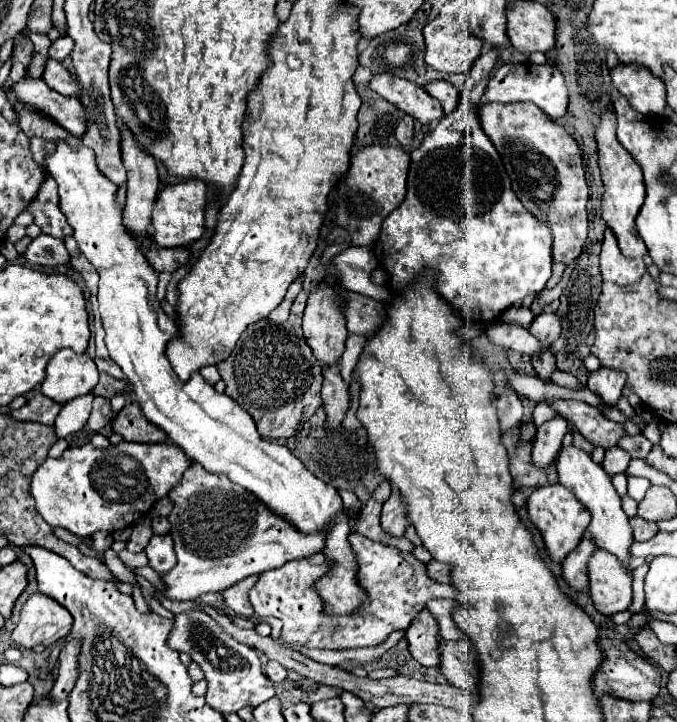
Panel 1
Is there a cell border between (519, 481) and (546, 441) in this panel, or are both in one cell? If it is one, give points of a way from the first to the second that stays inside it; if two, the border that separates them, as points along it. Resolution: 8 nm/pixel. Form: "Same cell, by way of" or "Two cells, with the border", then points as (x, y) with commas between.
Two cells, with the border (538, 428), (536, 441), (532, 450), (533, 463), (537, 467), (545, 468), (546, 466), (549, 466), (552, 462), (554, 462)

